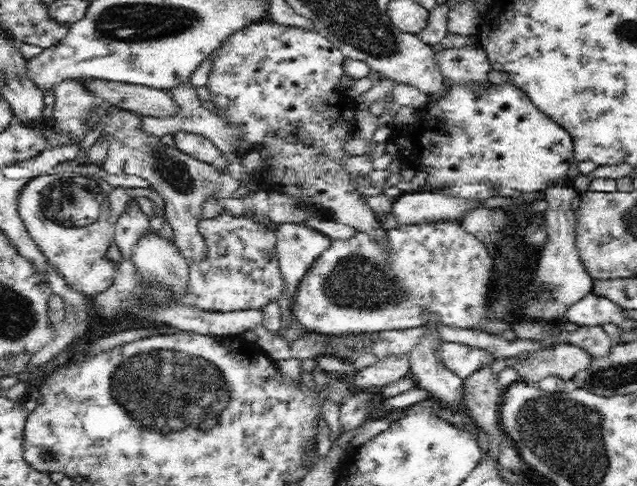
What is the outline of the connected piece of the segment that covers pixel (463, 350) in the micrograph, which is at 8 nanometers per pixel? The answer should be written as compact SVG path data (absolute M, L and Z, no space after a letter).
M463 342L444 343L442 353L446 366L464 381L496 359L490 350Z

